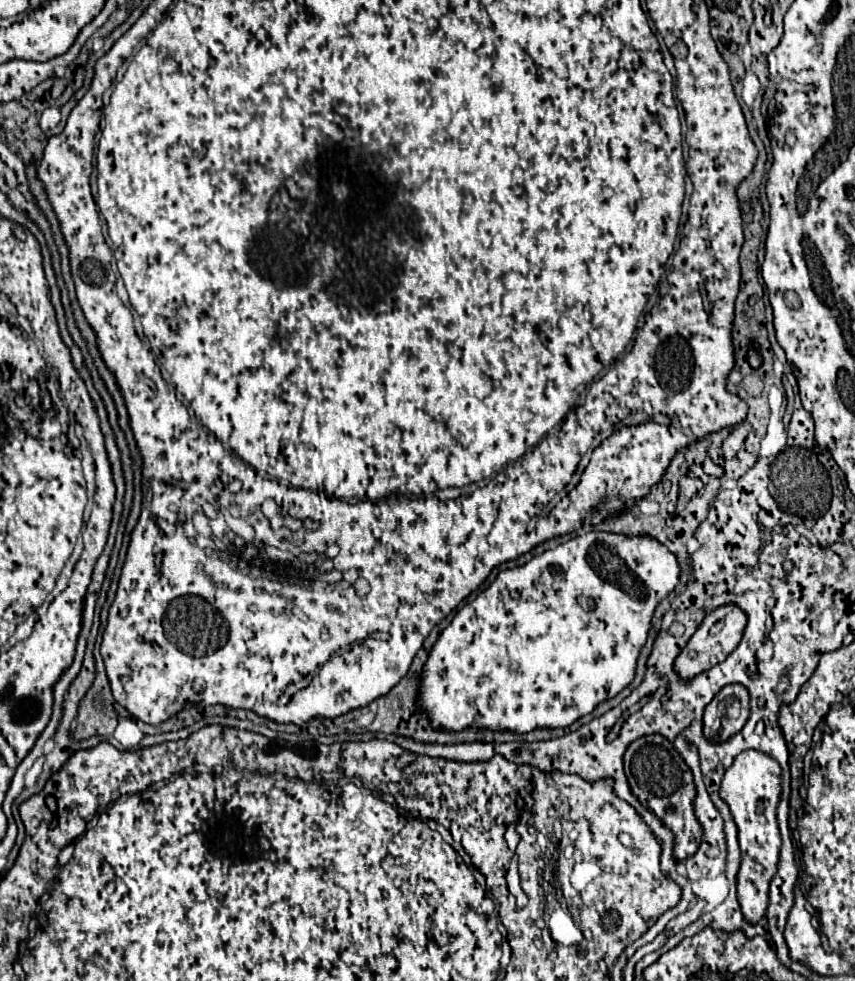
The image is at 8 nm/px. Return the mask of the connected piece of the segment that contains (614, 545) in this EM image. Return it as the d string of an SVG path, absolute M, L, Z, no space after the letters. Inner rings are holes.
M591 531L581 537L575 537L555 549L545 551L543 555L533 557L529 563L517 567L517 569L507 569L497 575L497 579L481 591L471 603L463 605L449 627L441 633L439 641L433 645L433 651L427 659L423 679L421 679L421 699L417 705L429 713L431 725L435 729L451 729L459 731L463 727L487 727L487 729L511 729L515 733L527 733L537 727L567 727L579 717L591 713L595 705L601 701L615 697L623 687L627 687L633 677L635 677L635 665L641 647L645 645L647 633L649 633L649 623L653 617L653 611L657 603L667 597L679 583L679 567L675 561L675 555L667 551L661 543L649 537L625 537L625 535L613 535L613 533L601 533L601 531ZM579 597L589 597L591 607L585 607Z

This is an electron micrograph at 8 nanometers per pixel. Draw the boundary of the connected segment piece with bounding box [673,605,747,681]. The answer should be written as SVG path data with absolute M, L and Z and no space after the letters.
M723 605L723 607L717 607L715 611L711 611L703 623L699 625L699 629L693 633L693 637L689 639L689 643L685 645L685 649L679 653L679 657L675 659L675 673L683 679L683 681L691 681L693 677L697 677L699 673L715 667L717 663L725 661L739 645L741 641L741 635L743 635L743 629L747 625L747 617L745 613L735 607L735 605Z

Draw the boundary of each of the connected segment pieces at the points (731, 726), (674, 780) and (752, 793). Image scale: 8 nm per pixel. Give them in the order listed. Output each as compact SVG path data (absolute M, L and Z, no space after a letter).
M727 685L705 707L703 733L711 743L723 743L739 733L749 717L749 691L743 685Z
M649 735L633 741L625 751L625 775L631 793L639 799L639 803L645 805L649 811L653 811L659 819L663 819L665 827L673 831L675 835L673 855L677 859L691 857L701 843L703 831L693 815L695 785L691 769L685 765L673 743L661 735Z
M743 751L725 771L719 795L729 805L733 821L739 831L741 867L737 873L737 899L743 917L757 923L767 909L769 883L777 873L781 833L777 825L777 807L781 801L781 767L775 759L761 751Z

